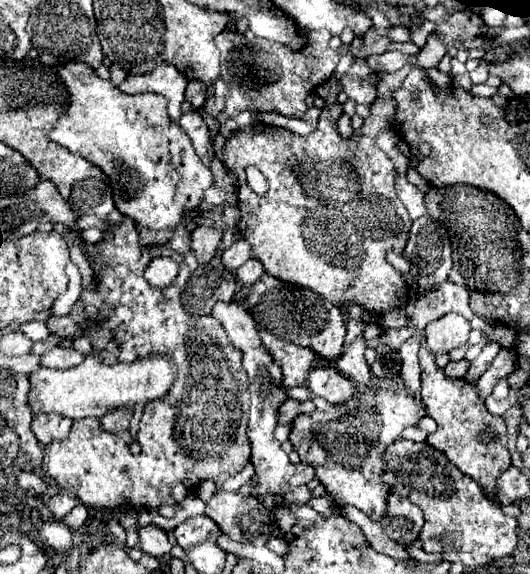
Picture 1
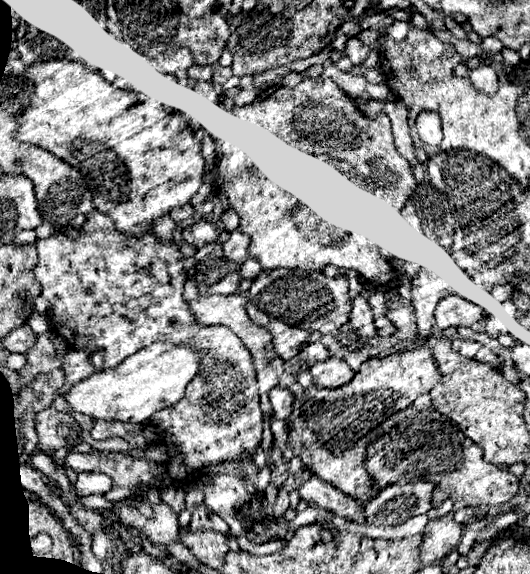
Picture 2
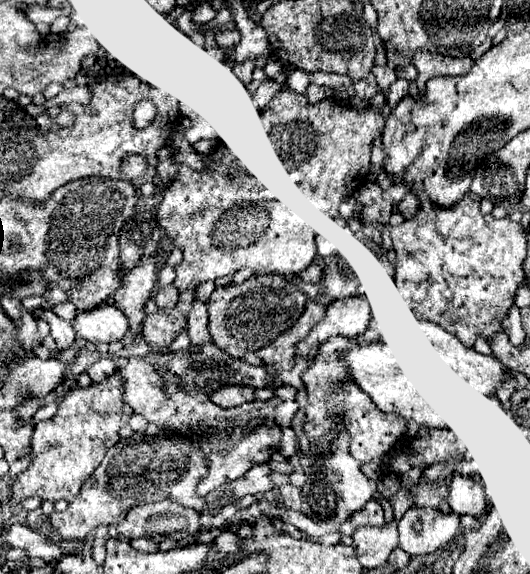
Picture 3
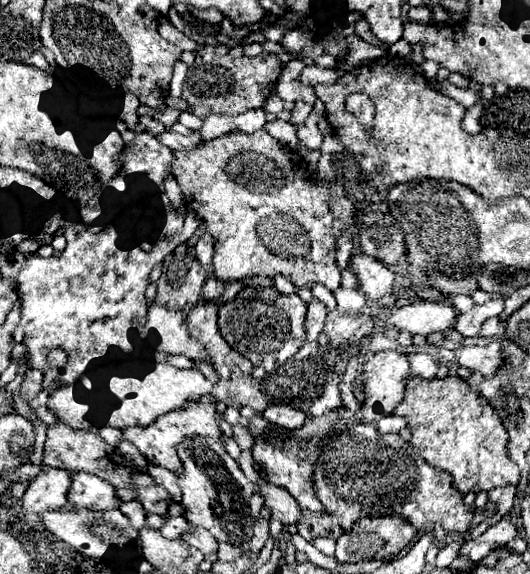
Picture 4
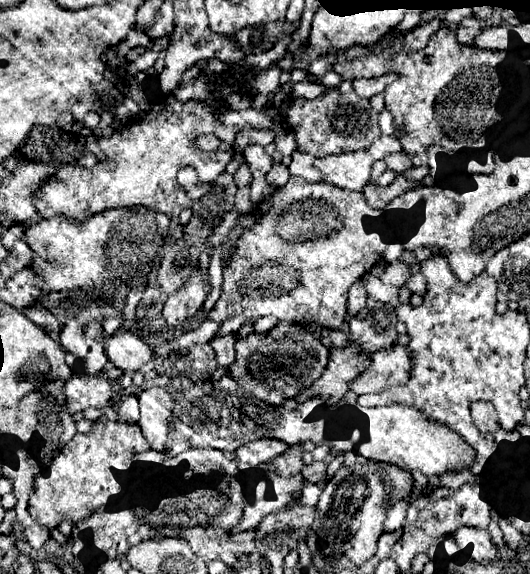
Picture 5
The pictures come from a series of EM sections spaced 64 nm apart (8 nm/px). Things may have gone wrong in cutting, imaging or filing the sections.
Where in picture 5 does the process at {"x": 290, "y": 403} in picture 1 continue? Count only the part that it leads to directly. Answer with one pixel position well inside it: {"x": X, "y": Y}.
{"x": 316, "y": 472}

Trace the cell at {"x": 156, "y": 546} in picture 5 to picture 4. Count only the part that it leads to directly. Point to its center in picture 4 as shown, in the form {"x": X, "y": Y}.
{"x": 374, "y": 539}

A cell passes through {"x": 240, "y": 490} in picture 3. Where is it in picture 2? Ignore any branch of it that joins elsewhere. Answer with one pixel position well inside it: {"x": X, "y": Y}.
{"x": 314, "y": 492}

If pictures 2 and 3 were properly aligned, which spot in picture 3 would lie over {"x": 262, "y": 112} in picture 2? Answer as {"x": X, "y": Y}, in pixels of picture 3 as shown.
{"x": 341, "y": 126}

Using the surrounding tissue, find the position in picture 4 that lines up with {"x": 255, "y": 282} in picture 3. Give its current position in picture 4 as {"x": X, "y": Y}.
{"x": 264, "y": 293}

